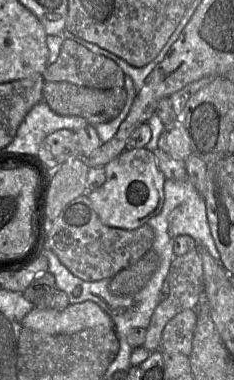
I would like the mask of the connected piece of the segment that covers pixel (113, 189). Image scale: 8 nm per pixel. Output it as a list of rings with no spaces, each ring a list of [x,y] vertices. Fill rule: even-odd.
[[[146,147],[125,150],[104,166],[105,182],[88,194],[96,214],[108,227],[133,230],[158,215],[164,204],[164,182],[155,155]]]

